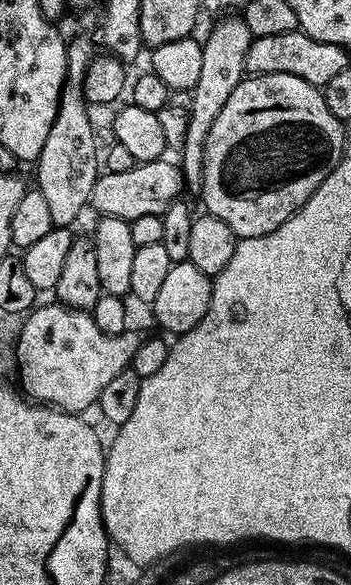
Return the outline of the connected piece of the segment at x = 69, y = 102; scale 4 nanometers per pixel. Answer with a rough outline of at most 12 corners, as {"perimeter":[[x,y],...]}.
{"perimeter":[[87,36],[70,38],[36,190],[55,227],[89,207],[99,147],[85,102]]}

